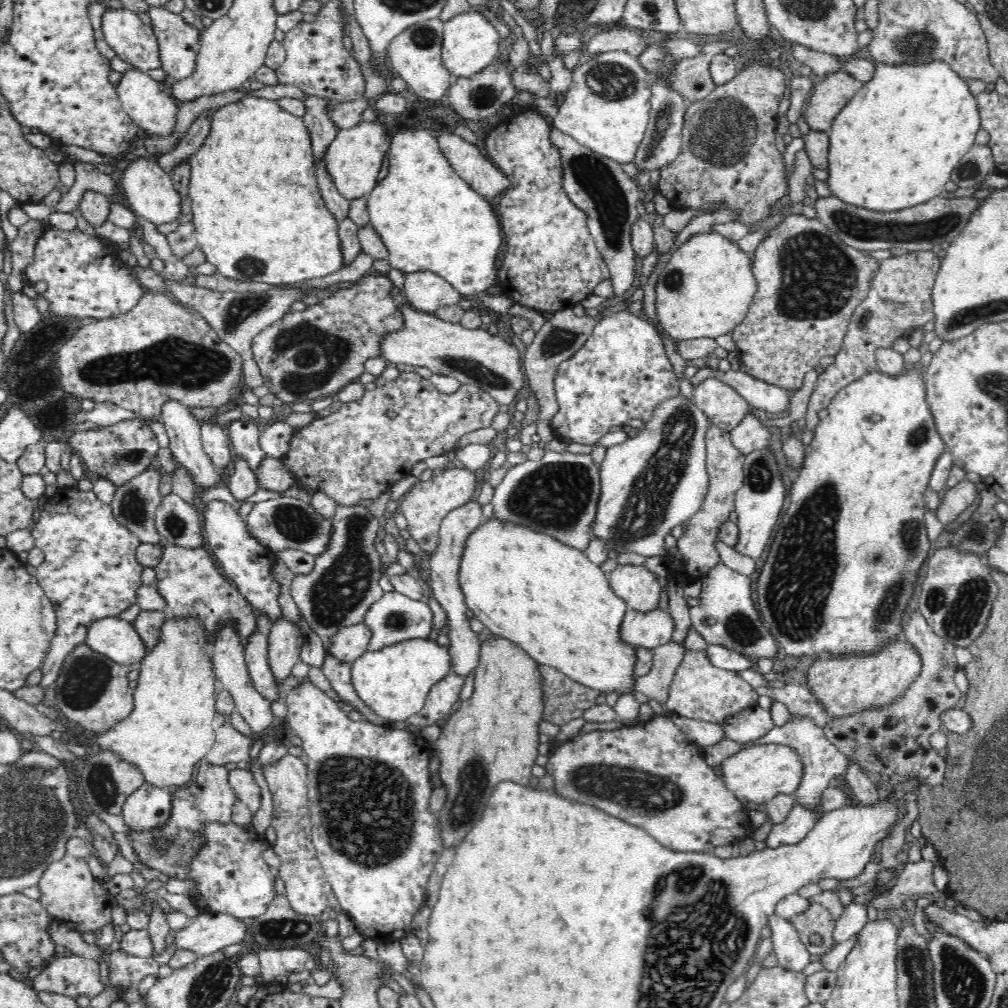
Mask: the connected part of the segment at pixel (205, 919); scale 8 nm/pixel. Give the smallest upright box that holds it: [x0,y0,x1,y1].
[170,913,249,958]

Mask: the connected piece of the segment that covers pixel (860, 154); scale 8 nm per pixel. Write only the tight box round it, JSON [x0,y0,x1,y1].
[828,58,982,212]

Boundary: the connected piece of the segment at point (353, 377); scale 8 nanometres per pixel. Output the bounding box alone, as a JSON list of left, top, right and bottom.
[252,272,406,403]

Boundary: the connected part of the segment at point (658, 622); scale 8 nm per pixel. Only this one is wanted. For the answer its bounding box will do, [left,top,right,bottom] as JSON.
[619,605,676,649]

